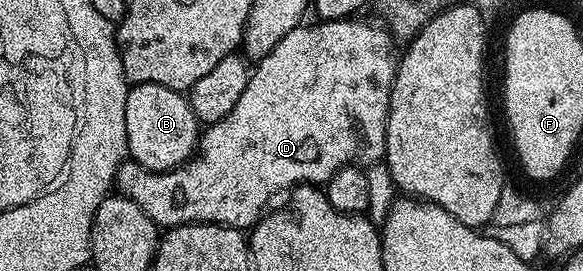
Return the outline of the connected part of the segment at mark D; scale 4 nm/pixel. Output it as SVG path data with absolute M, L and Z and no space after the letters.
M361 16L314 21L314 26L296 26L267 56L256 59L247 88L235 108L223 120L204 127L199 145L189 161L173 170L145 170L137 162L121 163L115 190L122 198L135 200L159 228L213 222L245 232L257 225L269 201L280 190L324 184L344 166L368 168L385 156L387 120L393 77L398 59L393 58L394 39L384 25L364 22Z

